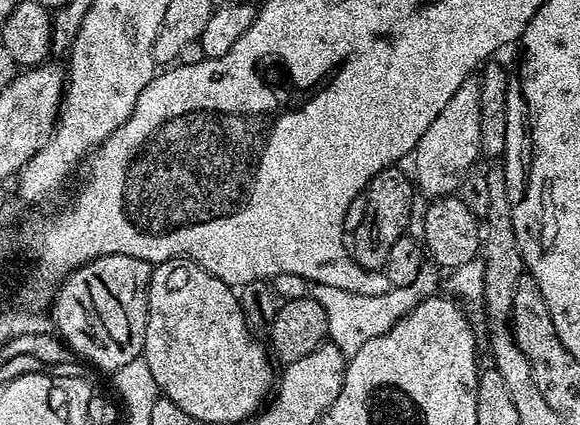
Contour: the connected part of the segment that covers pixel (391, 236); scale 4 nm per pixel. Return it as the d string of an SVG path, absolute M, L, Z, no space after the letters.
M397 165L382 169L368 182L368 190L364 192L366 199L366 213L362 225L350 235L350 250L354 261L368 271L381 270L386 265L386 257L394 241L402 237L409 230L408 222L412 219L412 191L414 183L403 171L403 166Z

